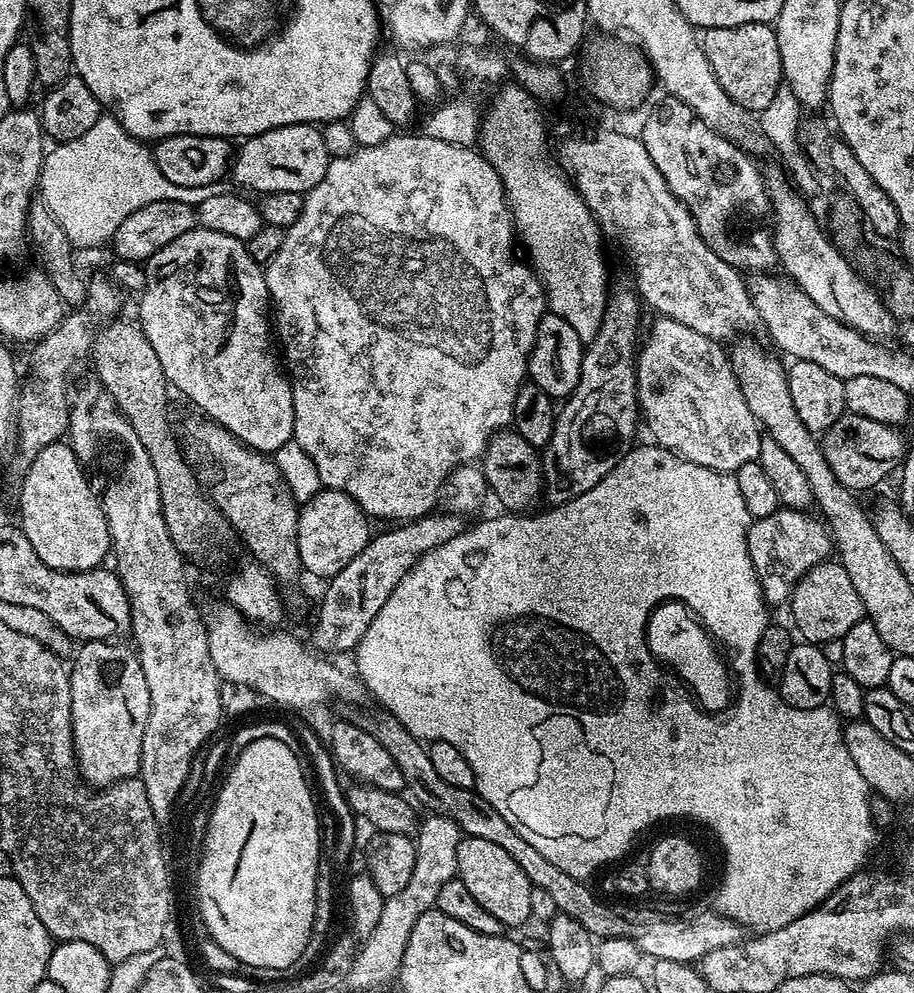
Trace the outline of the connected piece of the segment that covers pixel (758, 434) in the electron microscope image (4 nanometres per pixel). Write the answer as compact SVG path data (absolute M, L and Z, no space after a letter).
M663 318L657 319L656 333L652 336L652 341L648 345L641 347L636 361L636 397L640 400L640 410L643 423L648 423L648 428L652 431L651 439L659 444L661 448L669 448L675 456L686 458L690 462L698 462L698 466L706 466L710 470L719 472L736 473L739 468L746 466L746 462L757 462L760 459L760 447L765 437L762 435L762 425L756 420L754 414L750 412L750 406L746 406L746 398L742 398L742 390L736 381L736 375L732 369L732 361L725 345L718 340L706 338L706 334L698 334L698 330L690 330L690 326L682 326L673 320Z

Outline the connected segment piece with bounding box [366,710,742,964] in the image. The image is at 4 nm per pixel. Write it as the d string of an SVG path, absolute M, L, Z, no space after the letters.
M384 710L377 713L377 716L372 716L366 721L366 727L374 738L378 738L378 743L390 753L390 758L394 758L394 766L402 770L404 787L409 793L412 791L411 799L421 809L428 808L424 810L429 813L450 818L460 827L464 836L486 838L486 842L502 846L502 850L506 850L506 854L510 854L510 858L514 858L514 862L522 866L522 874L530 878L532 886L546 890L546 894L554 897L554 906L557 910L565 916L574 918L574 922L582 922L582 926L586 926L586 930L591 932L593 937L631 936L645 957L652 960L670 958L670 962L687 964L699 962L703 956L710 954L710 950L722 950L723 947L741 943L741 925L728 916L721 916L716 910L696 912L693 916L680 916L677 920L652 920L649 924L631 924L630 921L623 920L614 909L596 901L595 894L587 888L589 885L585 881L576 880L570 874L566 874L566 870L558 870L554 862L547 860L543 854L538 854L538 850L534 850L534 846L530 846L530 842L526 842L522 834L515 832L502 818L502 814L498 814L498 810L494 810L494 806L486 802L486 798L482 798L471 788L459 788L450 786L450 782L442 782L442 778L438 778L438 773L434 771L434 766L430 762L427 747L416 740L414 734L410 734L410 730L406 730L406 726L398 722L398 718L394 718Z

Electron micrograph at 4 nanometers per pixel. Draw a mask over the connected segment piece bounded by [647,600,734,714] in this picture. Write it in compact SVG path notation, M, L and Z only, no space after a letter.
M670 600L655 608L652 617L648 619L647 638L652 655L661 665L669 664L676 671L677 678L693 692L691 695L701 709L712 714L720 714L729 707L734 696L729 665L723 655L720 657L716 653L717 645L708 635L708 629L693 616L686 605L678 600Z

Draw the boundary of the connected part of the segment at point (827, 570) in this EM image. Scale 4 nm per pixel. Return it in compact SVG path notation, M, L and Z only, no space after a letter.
M825 562L809 570L801 578L792 592L790 609L795 631L801 632L803 639L810 644L828 646L831 640L843 641L845 634L859 620L865 619L862 598L854 588L843 565L840 562Z

